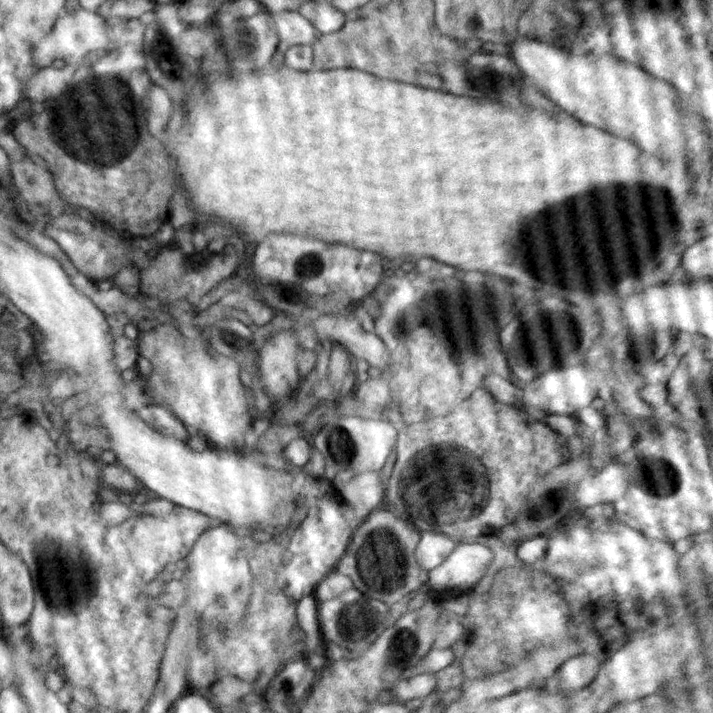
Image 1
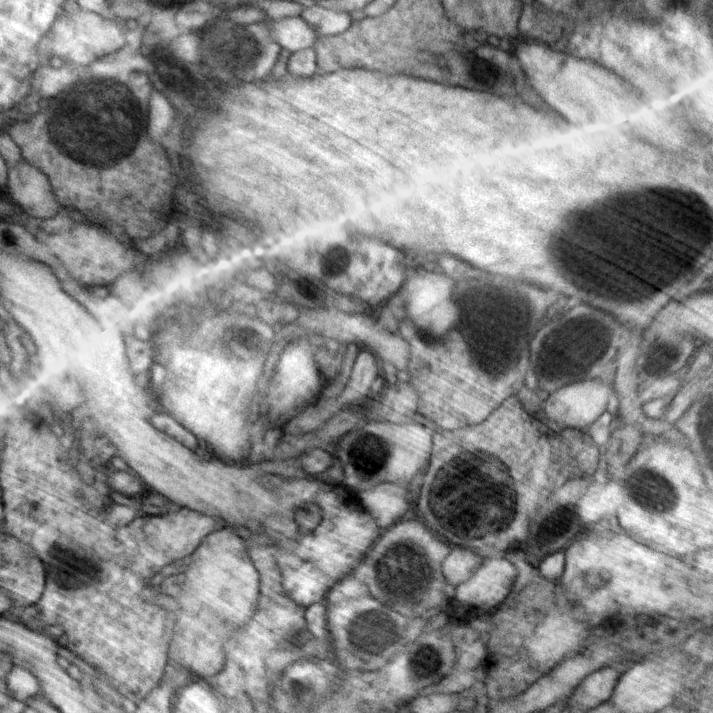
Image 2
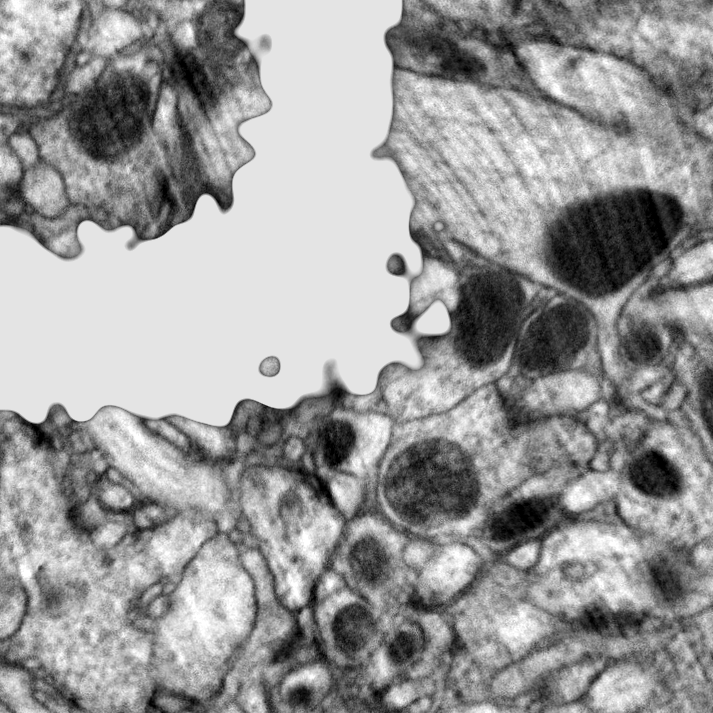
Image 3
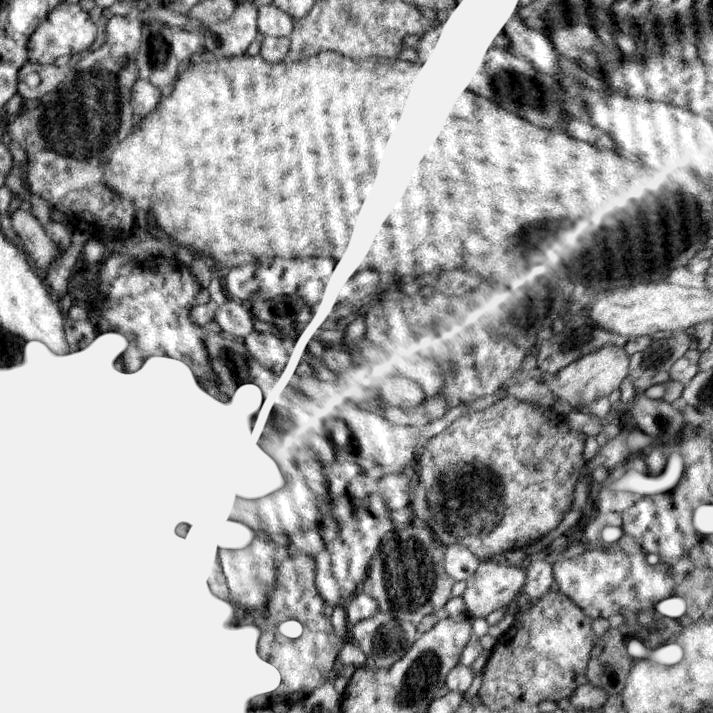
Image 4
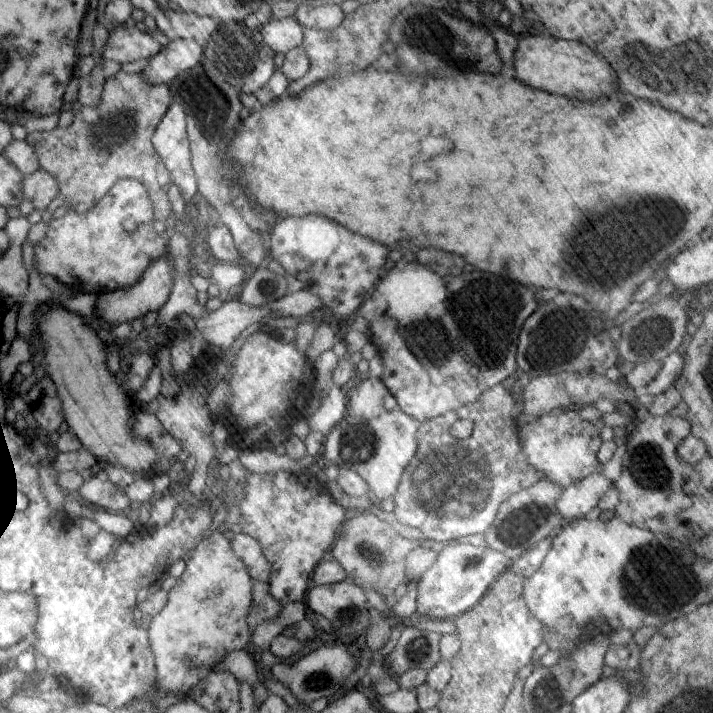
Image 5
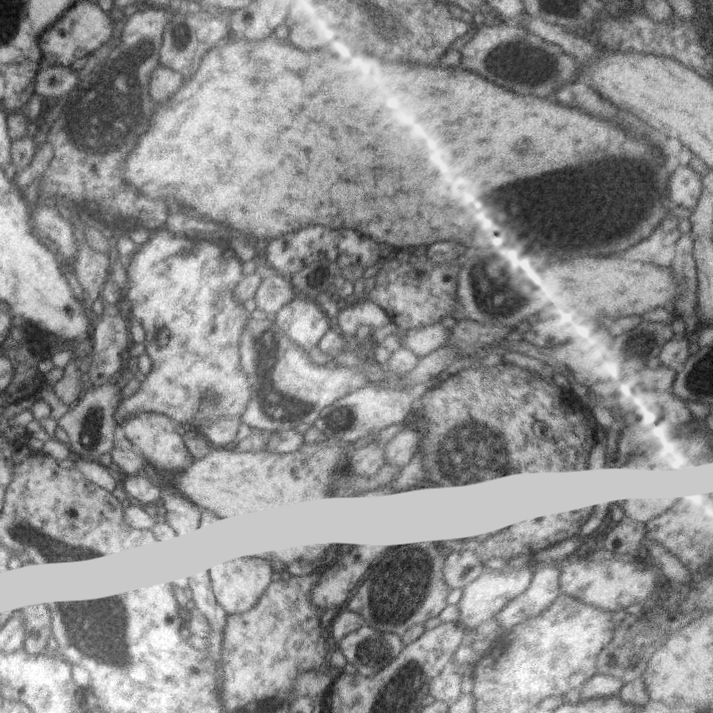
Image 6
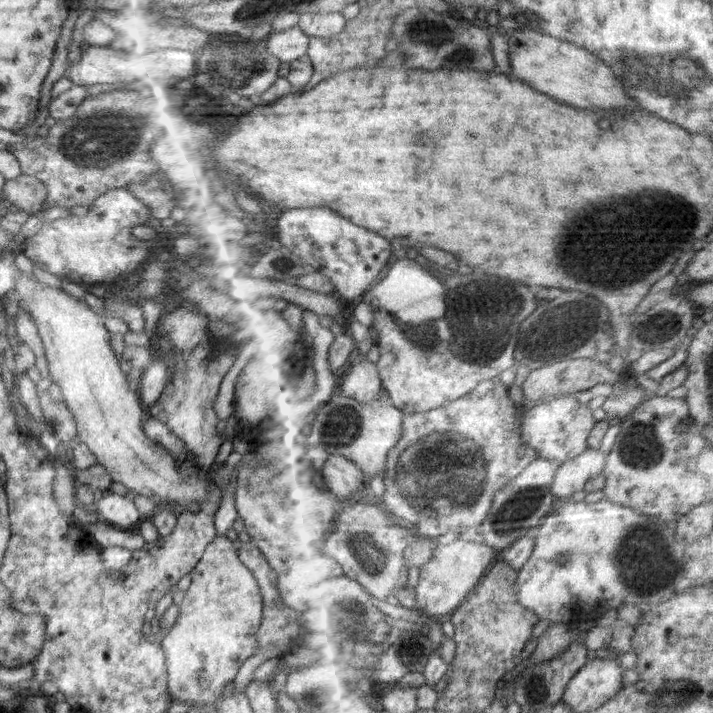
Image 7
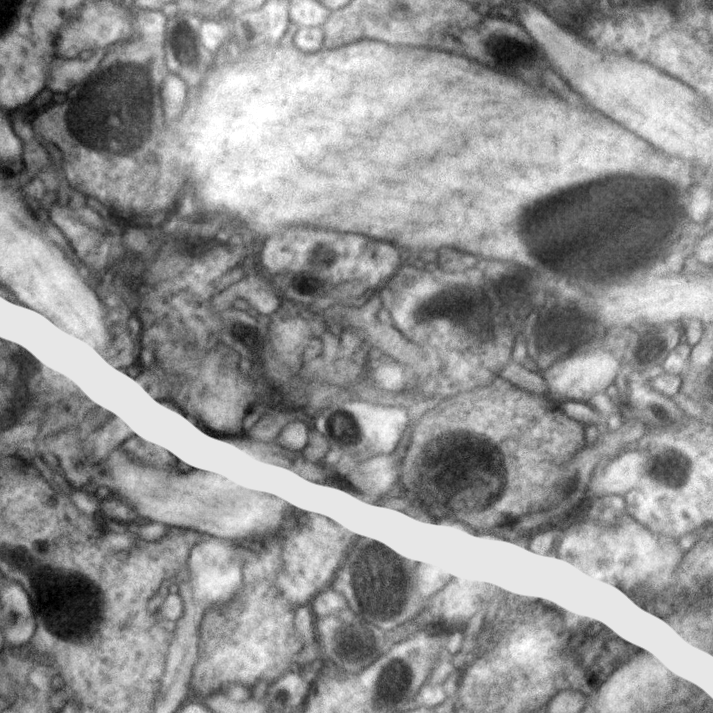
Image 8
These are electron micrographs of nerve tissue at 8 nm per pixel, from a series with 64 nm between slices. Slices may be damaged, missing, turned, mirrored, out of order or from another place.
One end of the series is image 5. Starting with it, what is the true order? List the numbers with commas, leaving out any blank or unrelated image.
5, 7, 3, 2, 1, 8, 4, 6

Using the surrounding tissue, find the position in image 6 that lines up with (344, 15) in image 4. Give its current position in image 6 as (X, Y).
(373, 9)

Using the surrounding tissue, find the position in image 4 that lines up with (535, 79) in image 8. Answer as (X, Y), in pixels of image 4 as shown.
(538, 109)

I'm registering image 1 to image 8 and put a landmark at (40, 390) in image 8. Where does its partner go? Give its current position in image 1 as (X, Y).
(51, 358)

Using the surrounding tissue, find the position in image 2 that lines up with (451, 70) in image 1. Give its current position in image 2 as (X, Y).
(459, 62)

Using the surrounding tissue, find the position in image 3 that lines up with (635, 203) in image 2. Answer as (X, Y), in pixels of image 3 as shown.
(610, 202)

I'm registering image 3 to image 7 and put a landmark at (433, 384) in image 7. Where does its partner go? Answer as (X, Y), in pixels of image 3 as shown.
(430, 389)

